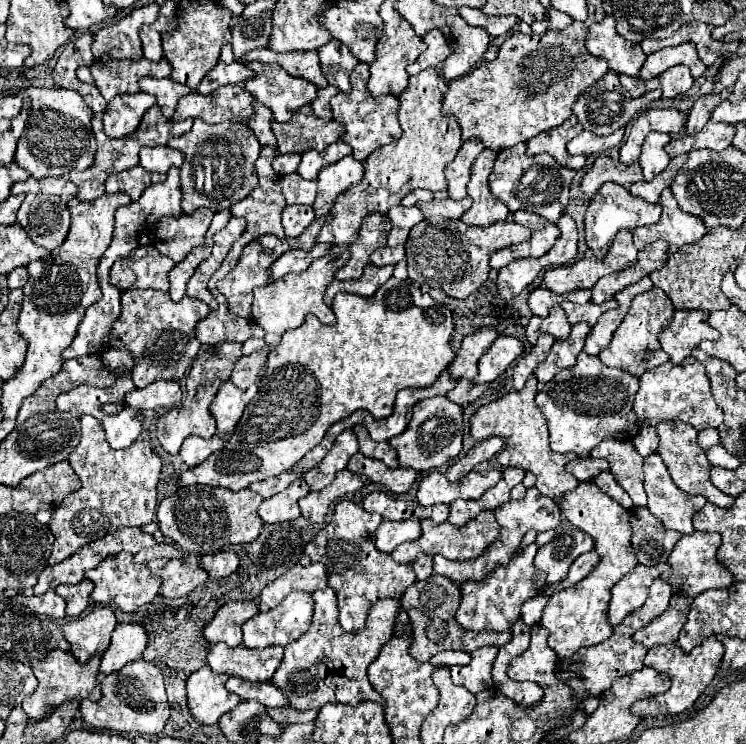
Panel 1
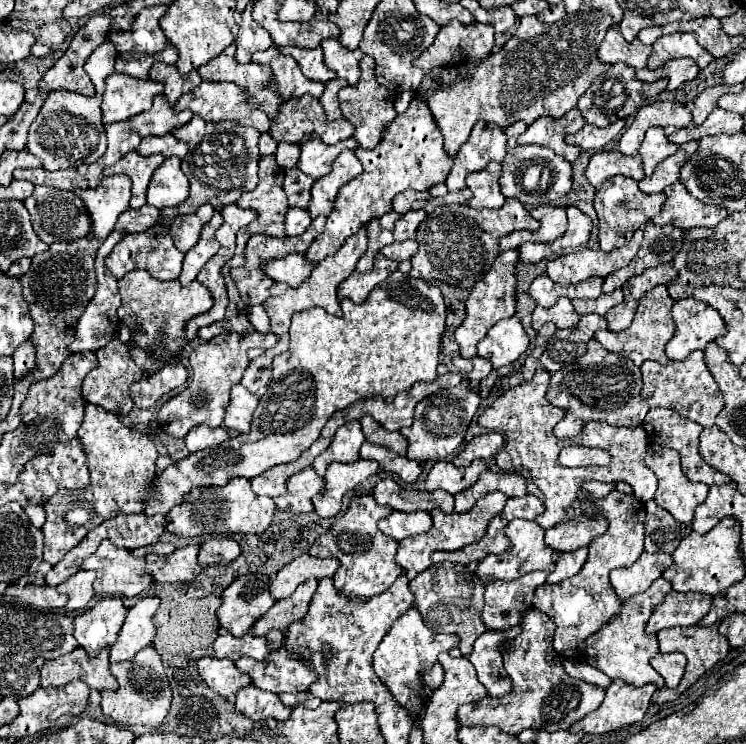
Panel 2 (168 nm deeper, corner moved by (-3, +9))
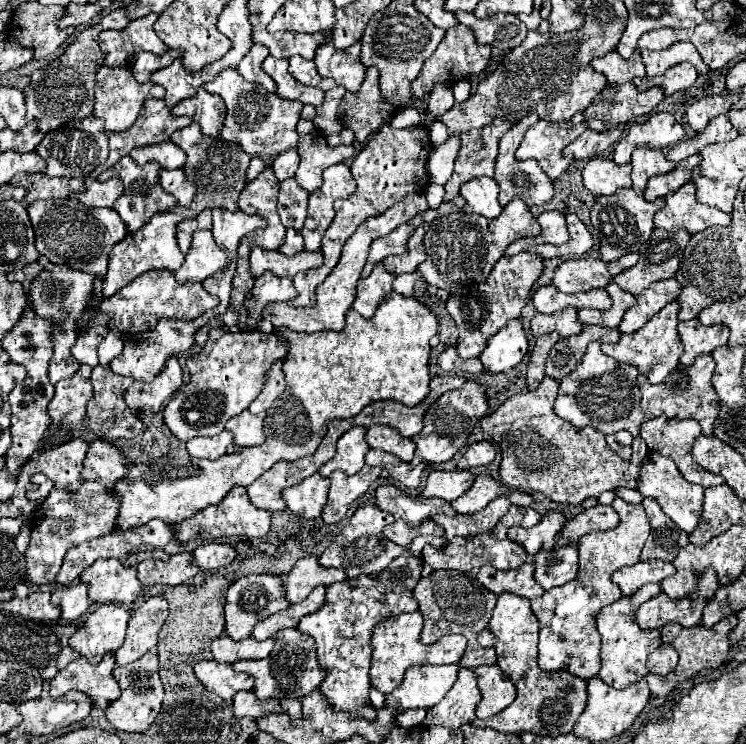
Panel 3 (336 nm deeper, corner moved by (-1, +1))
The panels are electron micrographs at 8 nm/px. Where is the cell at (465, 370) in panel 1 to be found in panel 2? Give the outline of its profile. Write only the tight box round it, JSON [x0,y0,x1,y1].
[455,251,517,359]

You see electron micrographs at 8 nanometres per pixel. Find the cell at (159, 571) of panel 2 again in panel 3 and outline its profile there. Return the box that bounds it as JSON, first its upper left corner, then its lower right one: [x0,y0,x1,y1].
[137,553,199,585]

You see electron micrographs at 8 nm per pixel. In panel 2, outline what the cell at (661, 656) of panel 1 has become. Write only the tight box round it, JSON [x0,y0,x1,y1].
[651,625,729,705]

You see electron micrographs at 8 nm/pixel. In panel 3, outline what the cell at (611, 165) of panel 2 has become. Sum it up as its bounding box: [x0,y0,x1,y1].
[583,157,631,195]

